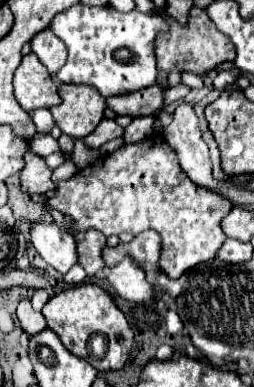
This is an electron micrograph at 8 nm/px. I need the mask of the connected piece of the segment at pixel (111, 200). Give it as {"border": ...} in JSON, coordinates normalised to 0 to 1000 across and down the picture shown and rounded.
{"border":[[[594,349],[547,370],[484,375],[453,395],[382,411],[374,426],[240,468],[217,509],[185,525],[295,571],[295,602],[382,592],[429,612],[484,597],[516,607],[571,592],[626,597],[642,618],[626,690],[673,721],[713,716],[776,680],[846,669],[894,618],[870,571],[909,545],[902,514],[776,483],[720,447],[689,390],[650,370],[642,349]]]}

